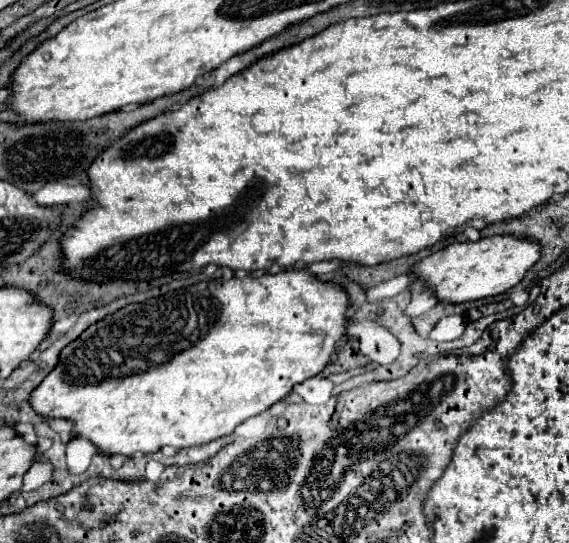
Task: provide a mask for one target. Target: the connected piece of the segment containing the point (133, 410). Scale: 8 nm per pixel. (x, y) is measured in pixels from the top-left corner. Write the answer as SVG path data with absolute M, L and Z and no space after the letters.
M308 268L300 270L282 270L278 274L264 274L260 278L246 276L246 278L230 278L228 282L224 278L198 282L196 286L180 288L174 292L168 292L158 298L150 298L140 304L128 304L126 308L106 316L104 320L92 324L86 332L82 332L80 338L70 342L62 354L58 366L44 378L44 382L30 394L32 408L46 416L46 418L66 418L74 422L74 434L88 438L96 448L100 448L106 454L122 454L122 456L134 456L134 454L152 454L158 452L164 446L174 448L188 448L212 442L216 438L228 436L234 432L238 424L244 420L262 414L272 404L280 402L286 394L292 392L296 384L302 384L304 380L320 374L328 364L332 354L338 350L336 342L340 342L346 336L348 328L348 292L340 288L336 282L322 282L318 280Z

